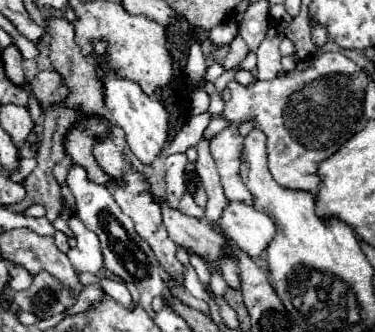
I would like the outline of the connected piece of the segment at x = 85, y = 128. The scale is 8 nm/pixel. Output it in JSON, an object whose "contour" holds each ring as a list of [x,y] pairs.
{"contour":[[[92,116],[80,122],[80,126],[72,128],[66,136],[66,152],[72,158],[74,164],[80,164],[88,170],[88,178],[98,184],[108,184],[108,176],[102,172],[102,168],[96,164],[92,156],[92,144],[94,138],[106,138],[108,128],[102,120],[102,116]]]}

